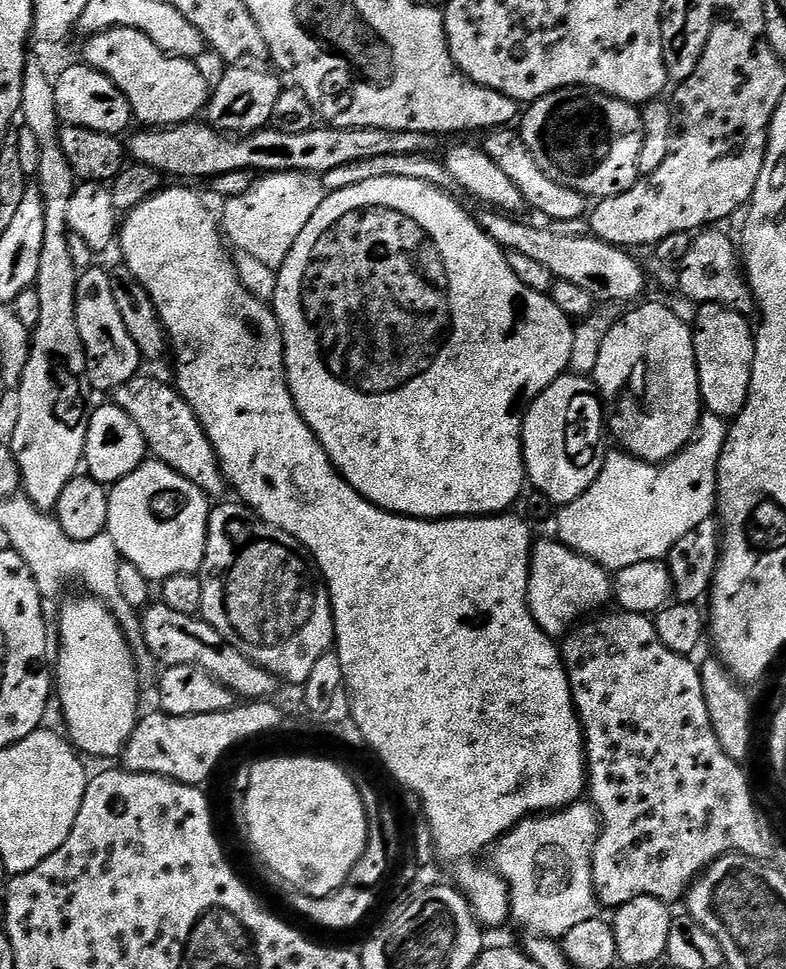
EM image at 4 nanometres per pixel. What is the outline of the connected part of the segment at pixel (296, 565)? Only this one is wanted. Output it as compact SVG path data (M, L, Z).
M235 503L220 504L217 508L215 505L208 513L204 568L225 568L224 581L220 584L224 591L224 612L233 630L248 643L243 645L244 655L281 681L289 680L292 684L303 686L308 683L314 666L318 666L318 658L329 655L334 648L336 623L332 617L327 583L301 540L286 534L286 530L278 526L267 524L247 504Z

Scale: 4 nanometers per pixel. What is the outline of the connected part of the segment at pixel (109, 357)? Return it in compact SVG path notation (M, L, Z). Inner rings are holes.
M99 266L79 273L76 282L76 321L78 334L88 357L87 379L100 392L111 393L118 386L130 382L141 371L142 357L132 337L132 331L122 318L120 303L114 295L112 277Z

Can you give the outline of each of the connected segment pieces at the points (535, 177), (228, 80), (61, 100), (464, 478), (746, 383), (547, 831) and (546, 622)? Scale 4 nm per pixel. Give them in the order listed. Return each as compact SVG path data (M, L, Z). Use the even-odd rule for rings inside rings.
M505 126L499 130L492 130L487 133L488 141L482 144L485 152L510 174L510 178L519 186L524 194L525 201L532 204L540 212L545 212L552 220L576 220L580 215L587 213L590 208L589 201L570 185L561 182L555 175L547 176L539 168L537 157L530 154L530 150L524 144L524 137L517 134L511 127Z
M248 66L229 67L232 69L217 84L215 81L211 89L206 120L221 134L247 134L259 128L267 128L273 123L275 103L282 91L281 77L275 71L263 72L260 66L244 67Z
M83 62L72 64L60 77L55 77L56 85L56 115L65 125L74 128L89 128L102 134L120 136L128 128L128 123L133 123L132 107L114 86L114 82L106 74L102 74L97 68L89 68Z
M380 177L372 181L362 182L360 185L350 186L348 189L340 189L337 192L328 192L325 195L322 206L314 210L314 218L306 222L306 230L298 234L298 242L290 250L286 262L276 273L276 295L272 297L270 304L276 313L280 328L284 332L284 369L288 372L288 388L292 391L292 397L296 403L296 409L302 414L302 418L312 428L312 433L320 440L320 444L326 450L326 454L332 460L336 471L343 476L344 481L356 492L361 492L372 504L377 504L385 512L394 512L398 516L410 516L417 520L446 520L449 518L467 518L470 516L494 516L504 514L508 508L520 496L524 484L526 488L526 469L524 466L524 414L542 390L550 386L559 376L569 371L574 350L574 334L576 333L573 321L552 301L551 295L539 292L528 284L520 281L520 276L508 265L509 257L505 249L498 247L491 240L483 228L480 227L477 217L471 216L458 201L455 195L449 194L433 184L427 184L422 180L406 177Z
M727 304L699 305L700 313L692 328L692 341L696 355L696 369L700 383L700 399L703 407L713 416L735 418L746 406L750 394L750 378L754 362L753 325L748 325L749 317Z
M577 802L558 812L523 820L500 837L494 845L494 868L508 883L511 919L529 928L529 933L549 938L563 938L574 926L597 919L592 855L601 831L600 813L591 803Z
M559 539L544 540L535 545L532 571L528 573L528 608L536 624L547 636L563 638L577 627L595 608L614 596L614 580L609 569L590 558L565 548Z

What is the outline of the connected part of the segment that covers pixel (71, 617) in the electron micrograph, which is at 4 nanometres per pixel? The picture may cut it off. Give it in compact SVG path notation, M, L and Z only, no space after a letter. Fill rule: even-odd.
M83 595L70 601L60 612L60 661L56 664L54 688L58 700L60 696L71 743L85 757L119 757L142 712L140 676L136 673L132 648L115 614L100 601L103 599Z

